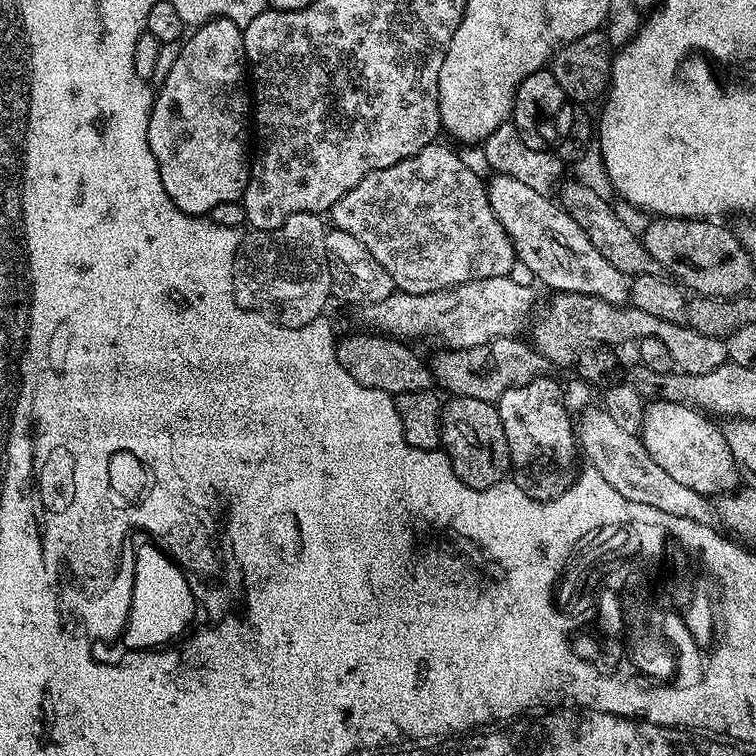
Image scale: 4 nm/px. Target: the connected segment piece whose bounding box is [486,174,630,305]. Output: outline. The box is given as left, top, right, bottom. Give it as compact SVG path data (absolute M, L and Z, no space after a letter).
M499 174L487 181L488 201L506 234L512 239L512 250L520 260L553 293L577 292L583 296L602 298L611 304L623 305L628 300L629 277L623 276L611 262L598 254L594 242L586 238L582 226L565 214L551 195L533 190Z

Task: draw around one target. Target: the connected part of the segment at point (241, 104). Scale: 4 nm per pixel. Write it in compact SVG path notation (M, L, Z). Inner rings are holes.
M218 16L199 25L193 32L196 33L179 45L180 53L169 66L160 92L158 88L155 93L148 123L148 141L158 162L162 186L173 206L191 216L208 216L212 208L222 206L222 202L244 199L250 175L250 160L247 155L244 157L243 144L244 131L250 128L250 84L246 79L241 25Z

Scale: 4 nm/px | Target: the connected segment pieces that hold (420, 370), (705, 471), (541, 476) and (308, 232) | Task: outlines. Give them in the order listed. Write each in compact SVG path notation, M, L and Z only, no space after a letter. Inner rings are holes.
M356 332L337 343L336 363L345 376L354 378L354 382L362 386L387 392L393 398L404 392L427 392L433 387L432 369L426 360L408 345L411 343L387 334L371 335Z
M656 398L645 407L644 425L638 435L644 441L650 458L654 458L666 474L704 497L719 498L737 491L739 484L736 483L742 479L742 473L734 454L730 454L730 446L726 446L723 431L707 419L711 420L707 415L699 414L689 403L675 404Z
M551 375L537 376L536 379L508 388L498 401L502 426L510 446L512 466L510 476L524 493L535 500L553 500L571 486L578 475L576 456L578 457L578 436L574 431L574 420L568 417L568 408L564 405L564 396L560 393L560 384L551 380Z
M299 212L286 218L286 222L274 230L253 231L252 237L241 243L232 267L232 293L238 306L251 312L261 312L287 328L306 326L325 311L324 307L332 296L332 283L324 241L326 224L320 220L323 219L315 212Z

